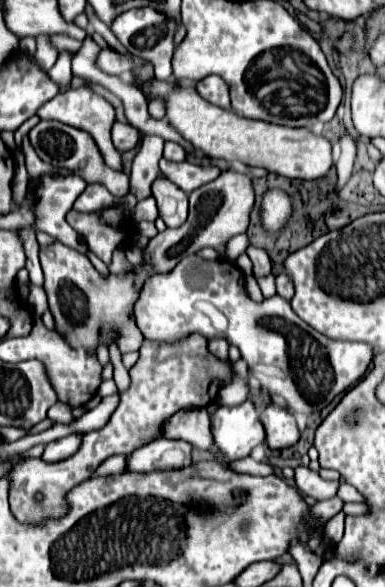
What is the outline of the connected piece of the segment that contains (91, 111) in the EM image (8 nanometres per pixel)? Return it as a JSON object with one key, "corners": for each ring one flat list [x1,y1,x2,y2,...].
{"corners":[[74,88,74,90,68,90,56,98,52,98,50,102,46,102,40,110,38,110,38,116,42,120,58,120,58,122,64,122,64,124,70,124,74,128,80,128,80,130,86,130,98,144,106,164,112,168,112,170,122,170,122,156,120,152,116,152,112,140,110,140,110,130,112,130,112,124,114,124,114,108,98,94,94,94,92,90,88,88]]}

